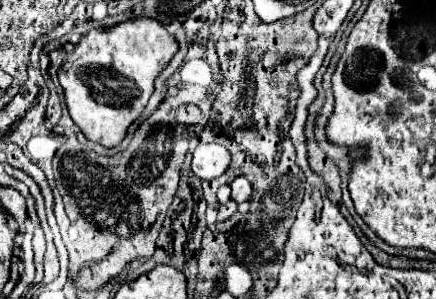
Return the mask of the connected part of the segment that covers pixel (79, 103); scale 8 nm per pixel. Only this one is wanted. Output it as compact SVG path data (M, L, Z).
M150 17L130 19L108 29L92 29L82 35L58 69L58 81L64 89L68 113L86 139L116 147L126 137L130 123L144 111L154 91L154 79L176 51L174 35Z

